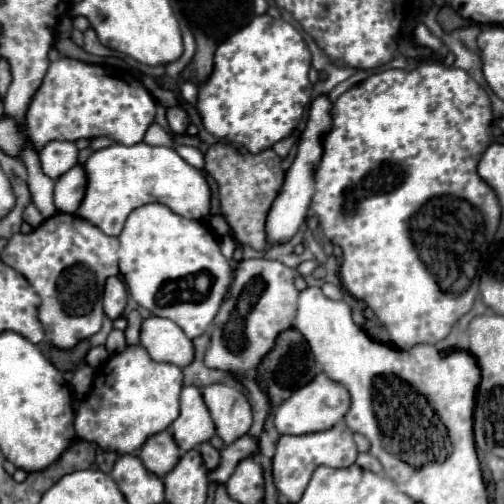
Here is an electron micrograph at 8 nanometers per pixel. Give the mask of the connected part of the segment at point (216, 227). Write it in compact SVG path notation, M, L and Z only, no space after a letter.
M217 214L217 215L211 215L210 216L210 225L214 232L219 236L225 236L225 235L232 235L231 228L228 225L228 223L225 221L225 219Z

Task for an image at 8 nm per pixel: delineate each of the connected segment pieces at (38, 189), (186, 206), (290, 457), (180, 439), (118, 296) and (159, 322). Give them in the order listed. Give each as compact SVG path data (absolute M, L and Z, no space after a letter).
M26 147L22 151L20 159L24 161L24 165L28 169L28 189L32 193L32 203L40 209L44 219L52 217L56 213L54 199L52 199L52 195L54 195L54 181L42 173L40 159L38 159L38 155L36 155L36 151L32 147Z
M114 143L94 151L84 163L88 187L78 217L100 227L106 235L120 235L126 217L146 203L168 205L174 213L186 219L204 219L210 215L210 187L202 171L188 165L170 147L152 147L148 143L122 145Z
M336 423L332 429L328 431L320 431L320 433L306 433L306 435L282 435L278 445L276 445L276 455L272 461L272 475L274 475L274 485L276 489L288 497L290 503L296 503L308 481L310 475L314 473L316 467L320 465L328 465L328 467L350 467L356 461L358 449L356 443L352 439L352 431L346 429L346 423Z
M184 387L180 395L180 417L172 423L172 433L182 451L206 443L214 433L214 421L202 401L198 387Z
M110 277L106 281L106 289L104 289L104 313L106 313L106 317L112 321L118 319L126 309L126 299L128 299L128 293L126 293L124 283L118 277Z
M148 317L142 323L140 345L148 351L148 355L158 363L172 363L178 367L186 367L194 359L194 345L182 329L162 317Z

